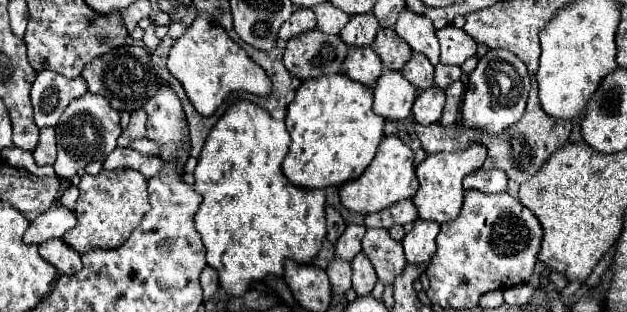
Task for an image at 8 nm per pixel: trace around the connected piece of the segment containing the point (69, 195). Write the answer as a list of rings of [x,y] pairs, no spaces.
[[[72,185],[63,192],[60,201],[62,205],[67,207],[68,209],[74,210],[78,197],[79,197],[79,190],[76,186]]]

